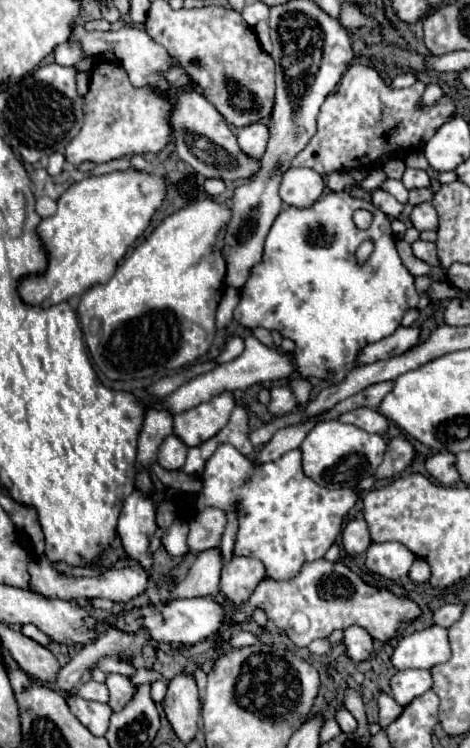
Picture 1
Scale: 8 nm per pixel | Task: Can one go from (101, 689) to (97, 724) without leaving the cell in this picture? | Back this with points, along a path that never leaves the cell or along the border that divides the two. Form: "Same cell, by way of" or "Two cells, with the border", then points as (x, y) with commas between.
Two cells, with the border (75, 694), (81, 696), (81, 698), (84, 698), (85, 700), (102, 702), (103, 704), (108, 703)

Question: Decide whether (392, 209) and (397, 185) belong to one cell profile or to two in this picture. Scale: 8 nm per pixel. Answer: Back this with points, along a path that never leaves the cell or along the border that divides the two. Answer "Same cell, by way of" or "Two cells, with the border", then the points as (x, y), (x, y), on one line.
Two cells, with the border (381, 188), (385, 190), (385, 192), (391, 194), (391, 196), (394, 196), (397, 199), (397, 202), (400, 202), (402, 205), (404, 205)

